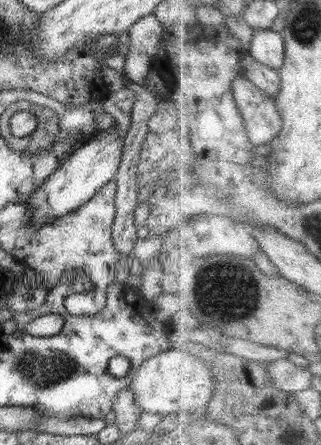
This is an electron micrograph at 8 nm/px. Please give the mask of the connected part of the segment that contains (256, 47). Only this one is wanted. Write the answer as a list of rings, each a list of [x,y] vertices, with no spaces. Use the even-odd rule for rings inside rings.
[[[257,30],[254,35],[251,54],[269,67],[281,70],[286,62],[287,50],[282,32]]]

